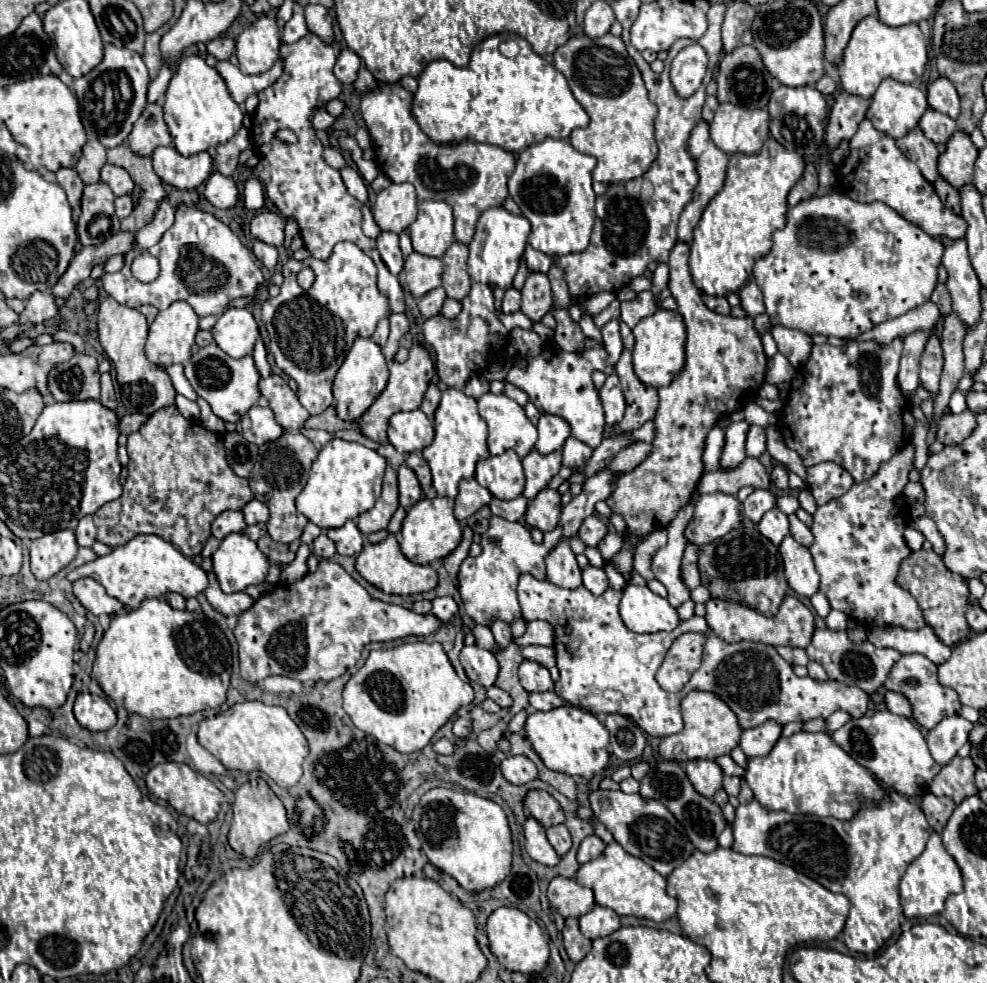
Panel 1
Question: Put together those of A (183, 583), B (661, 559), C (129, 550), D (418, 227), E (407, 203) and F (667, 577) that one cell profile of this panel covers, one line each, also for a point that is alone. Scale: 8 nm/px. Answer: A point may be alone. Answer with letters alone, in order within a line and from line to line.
A C
B F
D
E

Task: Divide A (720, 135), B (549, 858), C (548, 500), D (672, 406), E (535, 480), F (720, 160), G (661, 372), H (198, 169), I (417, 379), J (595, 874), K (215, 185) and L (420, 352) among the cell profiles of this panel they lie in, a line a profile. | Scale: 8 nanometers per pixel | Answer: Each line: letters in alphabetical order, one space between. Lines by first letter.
A
B
C
D
E
F
G
H
I L
J
K

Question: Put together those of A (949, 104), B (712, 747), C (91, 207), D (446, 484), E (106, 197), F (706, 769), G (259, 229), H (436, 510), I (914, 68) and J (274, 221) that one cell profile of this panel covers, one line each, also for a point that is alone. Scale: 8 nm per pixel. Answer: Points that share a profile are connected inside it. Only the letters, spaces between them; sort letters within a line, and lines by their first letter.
A
B
C E
D
F
G J
H
I

